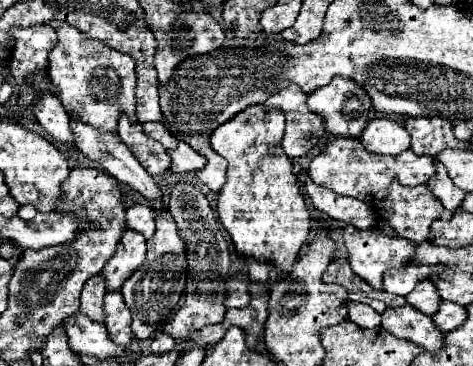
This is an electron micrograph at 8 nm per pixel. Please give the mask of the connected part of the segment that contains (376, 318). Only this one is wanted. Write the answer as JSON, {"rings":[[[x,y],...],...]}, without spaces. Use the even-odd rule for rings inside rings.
{"rings":[[[349,303],[347,319],[363,329],[373,329],[373,327],[379,327],[381,323],[381,315],[365,303]]]}

